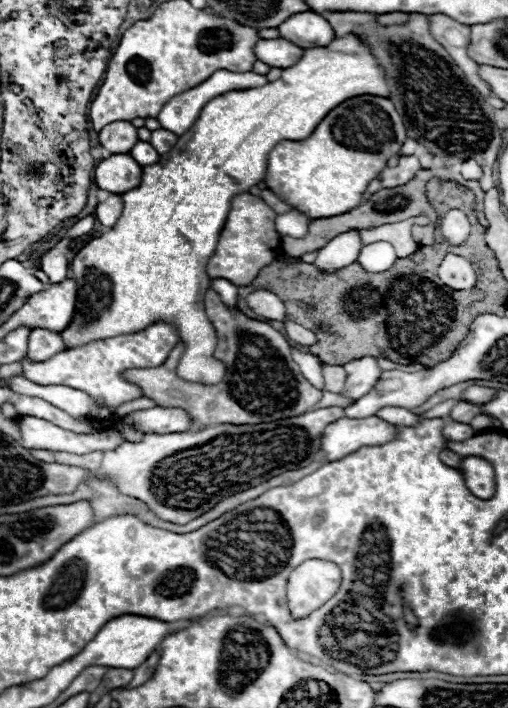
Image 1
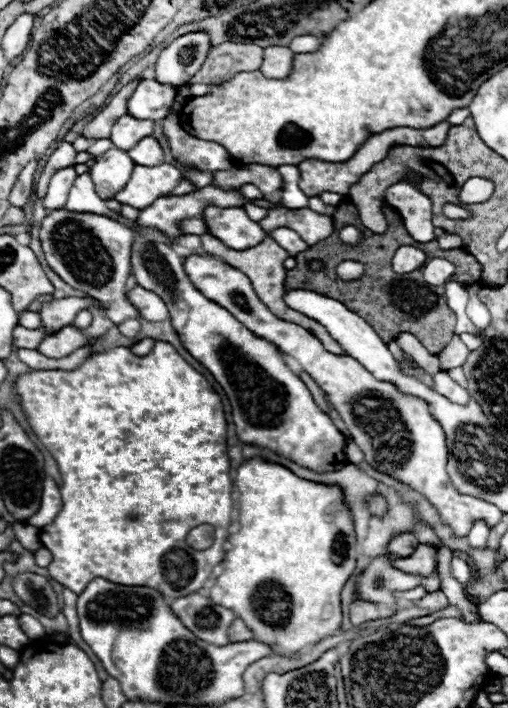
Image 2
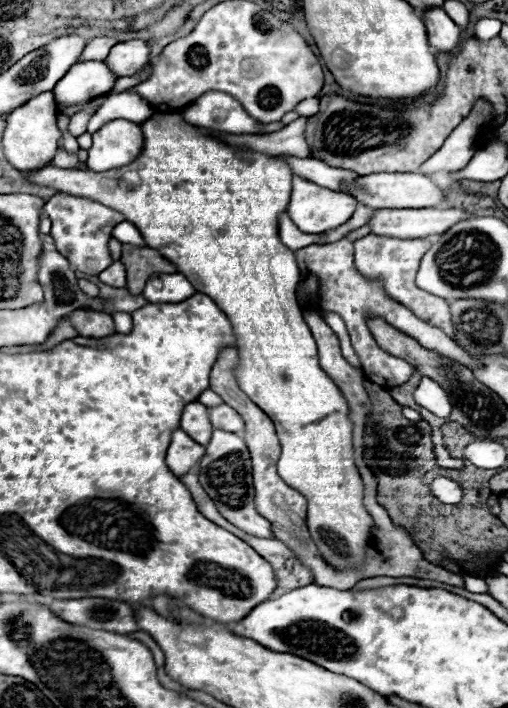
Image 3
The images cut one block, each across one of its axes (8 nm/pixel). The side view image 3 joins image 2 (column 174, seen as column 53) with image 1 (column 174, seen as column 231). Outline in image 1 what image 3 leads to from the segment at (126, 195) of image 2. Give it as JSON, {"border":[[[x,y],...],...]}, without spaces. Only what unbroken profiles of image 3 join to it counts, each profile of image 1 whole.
{"border":[[[344,36],[332,40],[328,46],[304,50],[298,64],[284,68],[282,78],[276,82],[268,82],[260,88],[232,90],[208,102],[194,126],[178,138],[174,148],[162,154],[156,164],[144,166],[140,188],[132,188],[132,192],[122,196],[124,212],[120,220],[106,234],[88,242],[72,260],[70,268],[78,284],[78,302],[72,324],[62,330],[66,350],[100,338],[132,334],[144,330],[154,320],[166,320],[178,326],[180,340],[186,344],[186,352],[178,362],[178,374],[192,382],[220,382],[224,378],[224,366],[220,360],[212,358],[218,340],[216,330],[206,316],[204,292],[210,288],[206,264],[216,250],[220,232],[230,212],[232,196],[248,192],[264,180],[268,154],[278,142],[308,138],[320,120],[336,108],[336,104],[364,94],[390,98],[384,68],[380,68],[368,44],[364,44],[358,36]]]}

